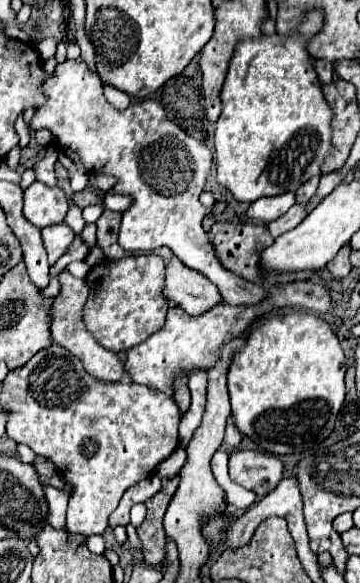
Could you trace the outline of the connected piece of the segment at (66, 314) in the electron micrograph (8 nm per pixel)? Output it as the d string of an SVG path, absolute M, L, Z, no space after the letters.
M66 269L58 275L61 284L61 293L55 297L53 303L53 313L51 313L51 335L53 341L61 347L65 347L67 351L71 351L75 357L79 357L83 361L83 367L89 375L93 375L97 381L101 383L115 383L121 381L125 369L117 357L117 353L101 347L93 335L87 331L85 321L83 321L83 307L85 307L85 299L89 297L89 285L85 280L75 278Z

